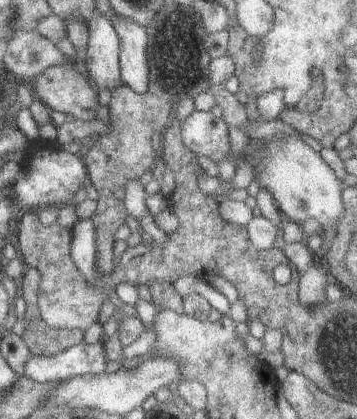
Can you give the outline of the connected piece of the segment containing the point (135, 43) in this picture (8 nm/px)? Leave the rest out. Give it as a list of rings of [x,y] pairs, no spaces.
[[[111,16],[111,24],[119,40],[118,66],[120,81],[136,94],[144,94],[148,88],[148,66],[146,62],[145,28],[132,20]]]

